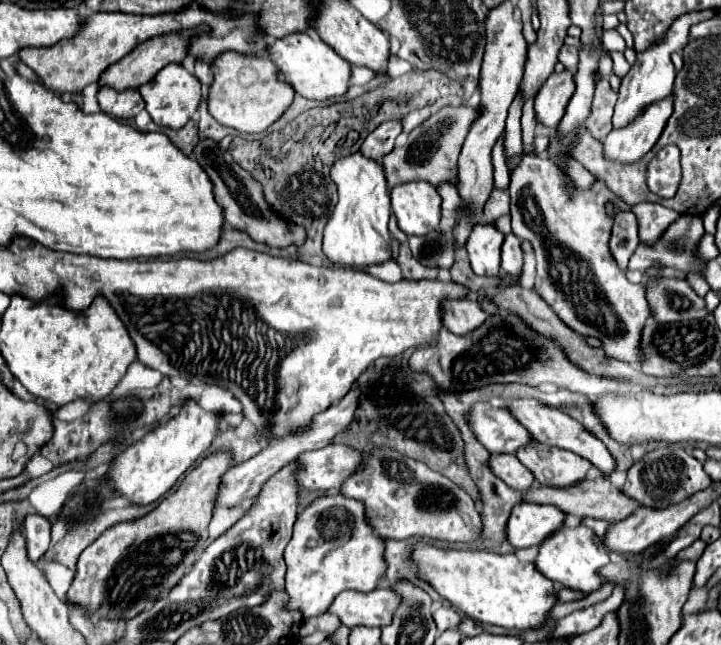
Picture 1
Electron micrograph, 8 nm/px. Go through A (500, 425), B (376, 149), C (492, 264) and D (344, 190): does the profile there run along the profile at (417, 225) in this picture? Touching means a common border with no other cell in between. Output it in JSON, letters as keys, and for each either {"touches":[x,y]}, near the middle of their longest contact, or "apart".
{"A":"apart","B":"apart","C":"apart","D":{"touches":[390,201]}}

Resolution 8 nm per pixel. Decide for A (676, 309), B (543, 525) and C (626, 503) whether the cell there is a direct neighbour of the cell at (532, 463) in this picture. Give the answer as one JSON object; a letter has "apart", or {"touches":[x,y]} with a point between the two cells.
{"A":"apart","B":"apart","C":{"touches":[565,487]}}

